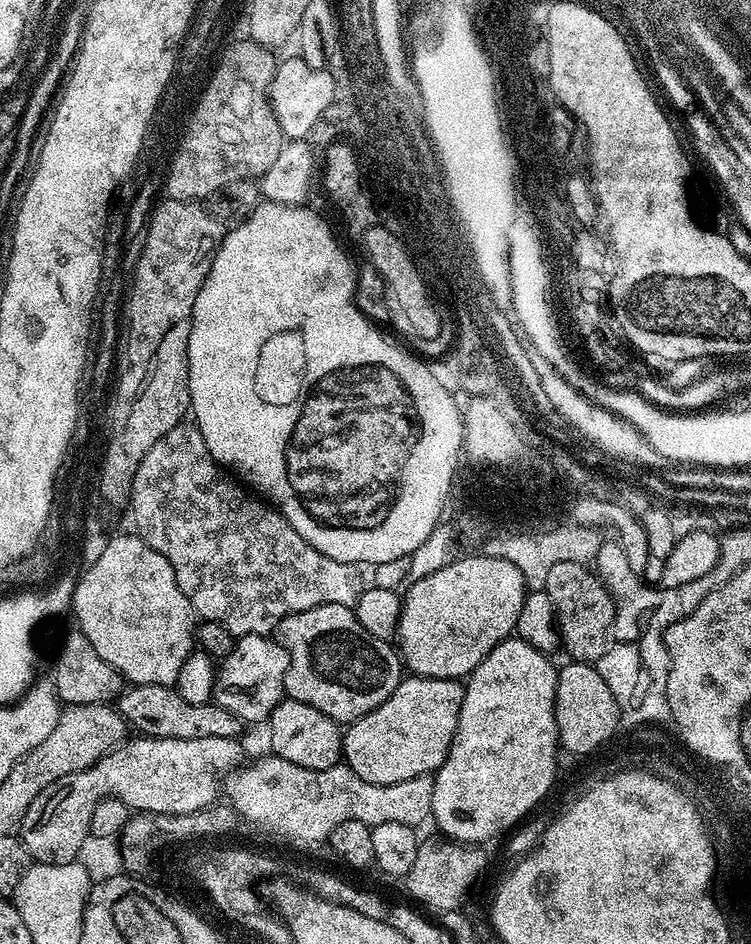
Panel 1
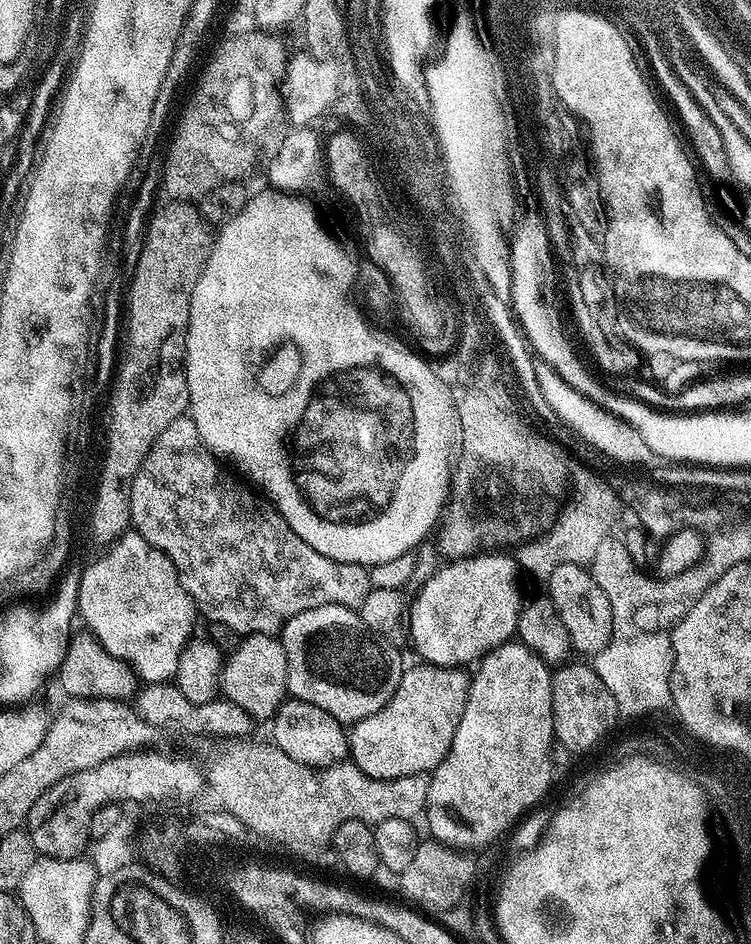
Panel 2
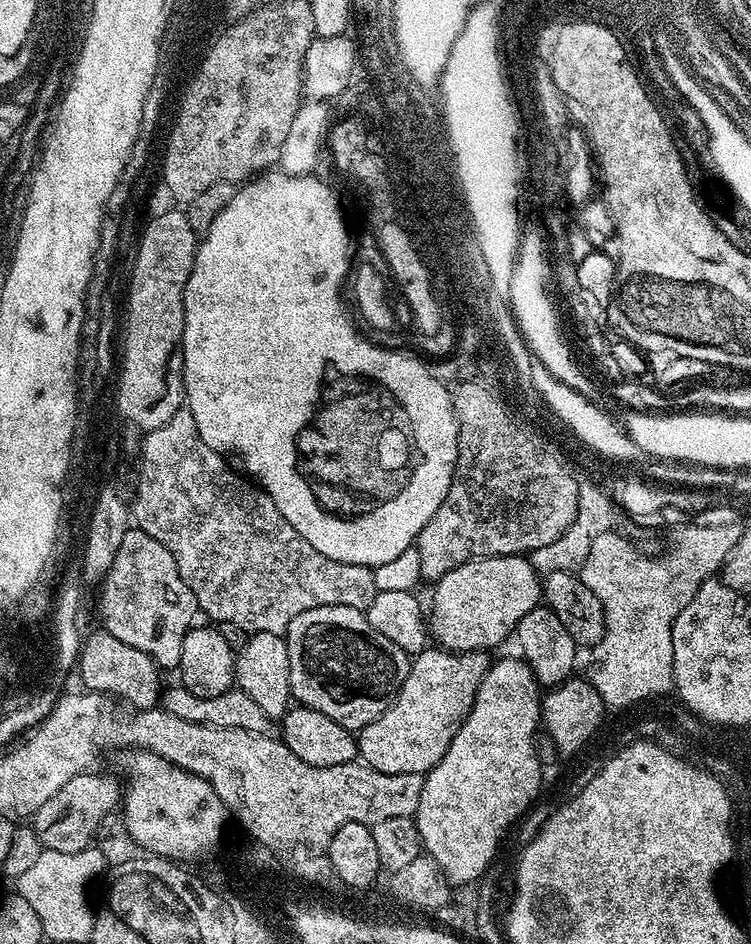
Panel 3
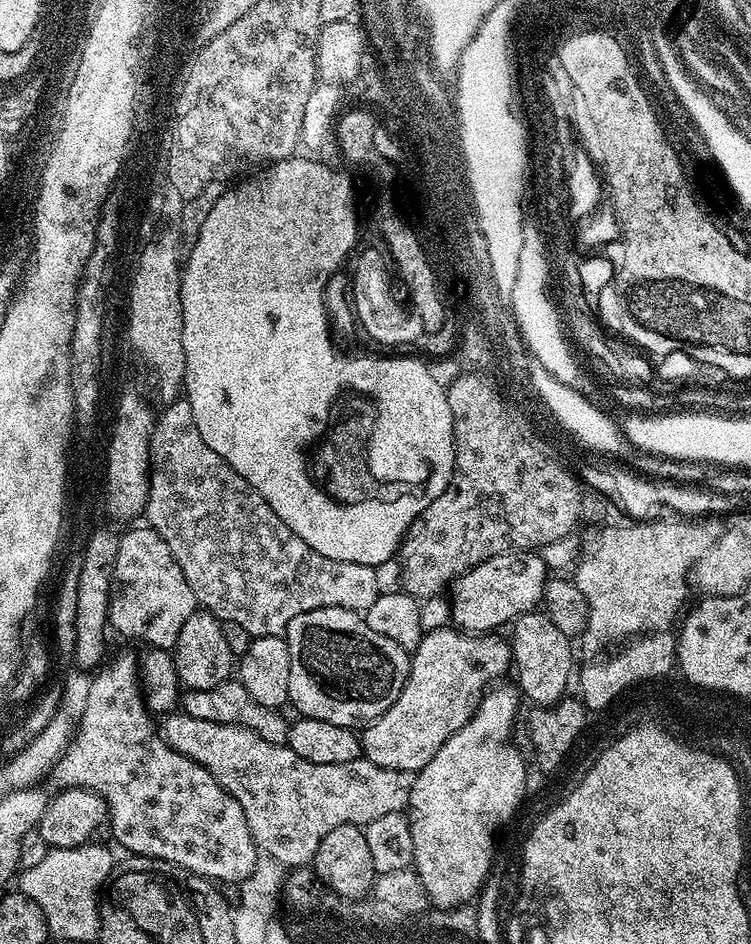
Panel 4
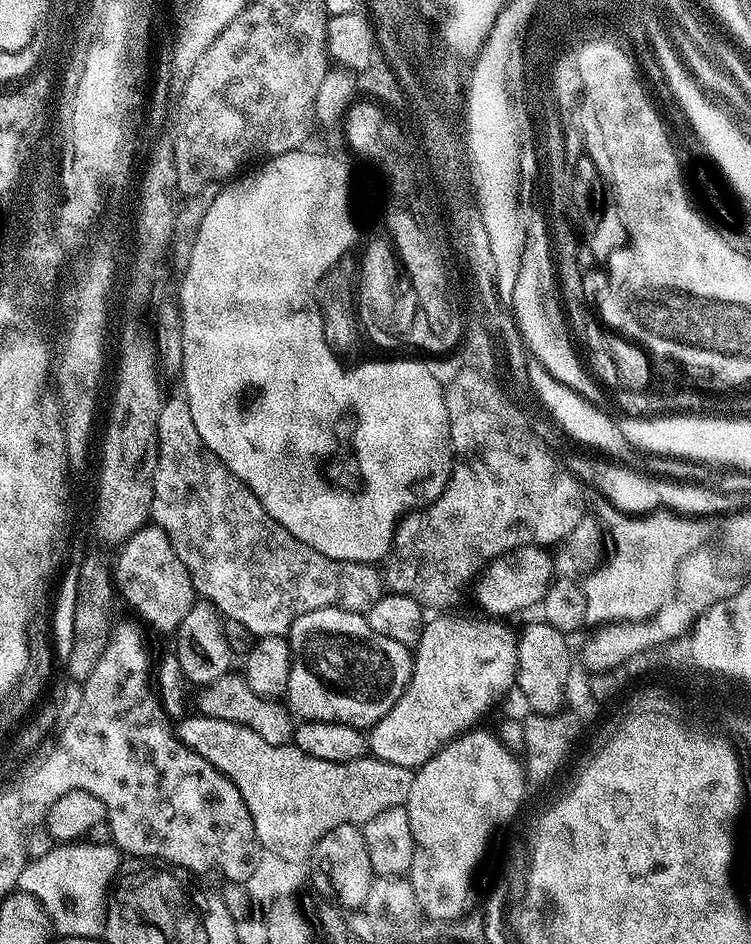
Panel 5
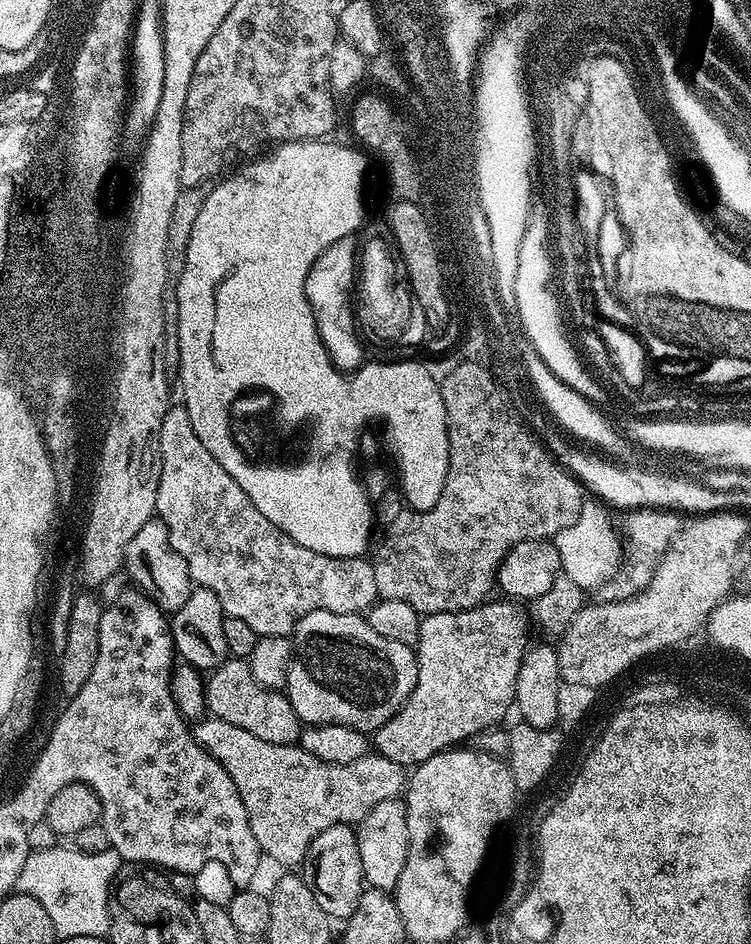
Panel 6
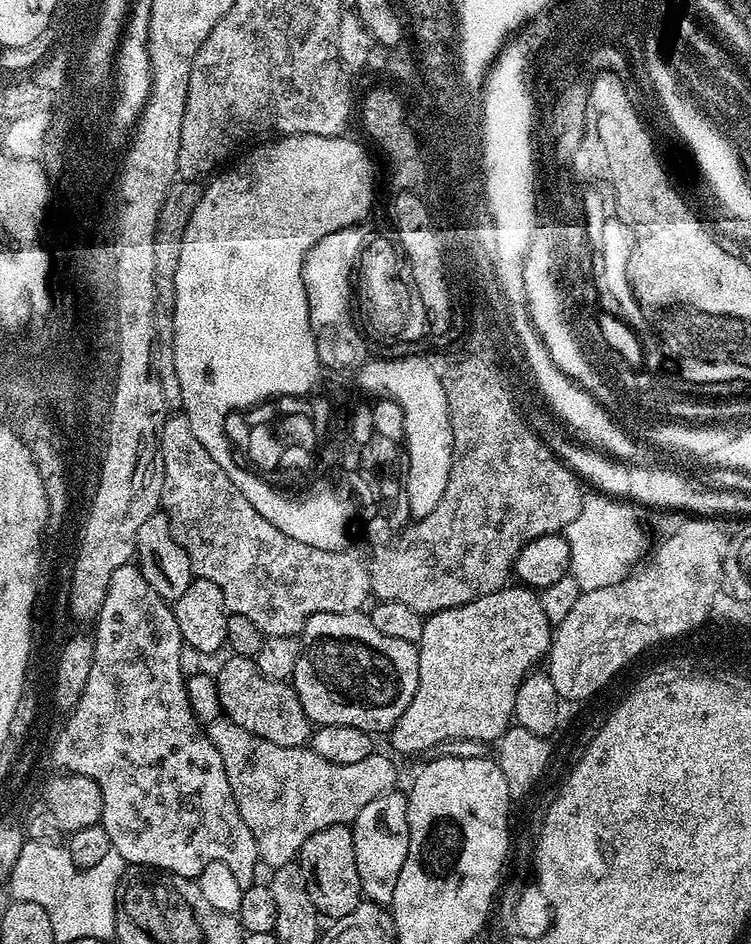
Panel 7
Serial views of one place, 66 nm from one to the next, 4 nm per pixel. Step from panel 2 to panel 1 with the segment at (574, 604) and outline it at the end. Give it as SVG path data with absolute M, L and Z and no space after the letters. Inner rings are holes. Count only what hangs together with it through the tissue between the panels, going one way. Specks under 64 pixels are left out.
M560 562L550 568L543 591L550 594L550 602L554 602L556 622L560 629L563 651L568 651L573 661L595 662L604 657L610 643L610 633L616 623L616 604L608 592L607 586L596 575L591 567L578 562Z

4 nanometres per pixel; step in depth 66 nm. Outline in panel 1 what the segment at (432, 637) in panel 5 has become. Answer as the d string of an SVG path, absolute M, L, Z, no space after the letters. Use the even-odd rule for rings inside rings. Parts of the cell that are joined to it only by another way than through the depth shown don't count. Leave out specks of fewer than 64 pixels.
M405 675L386 702L343 729L343 763L358 778L375 784L406 782L406 778L435 773L454 744L463 701L464 684L460 680Z

